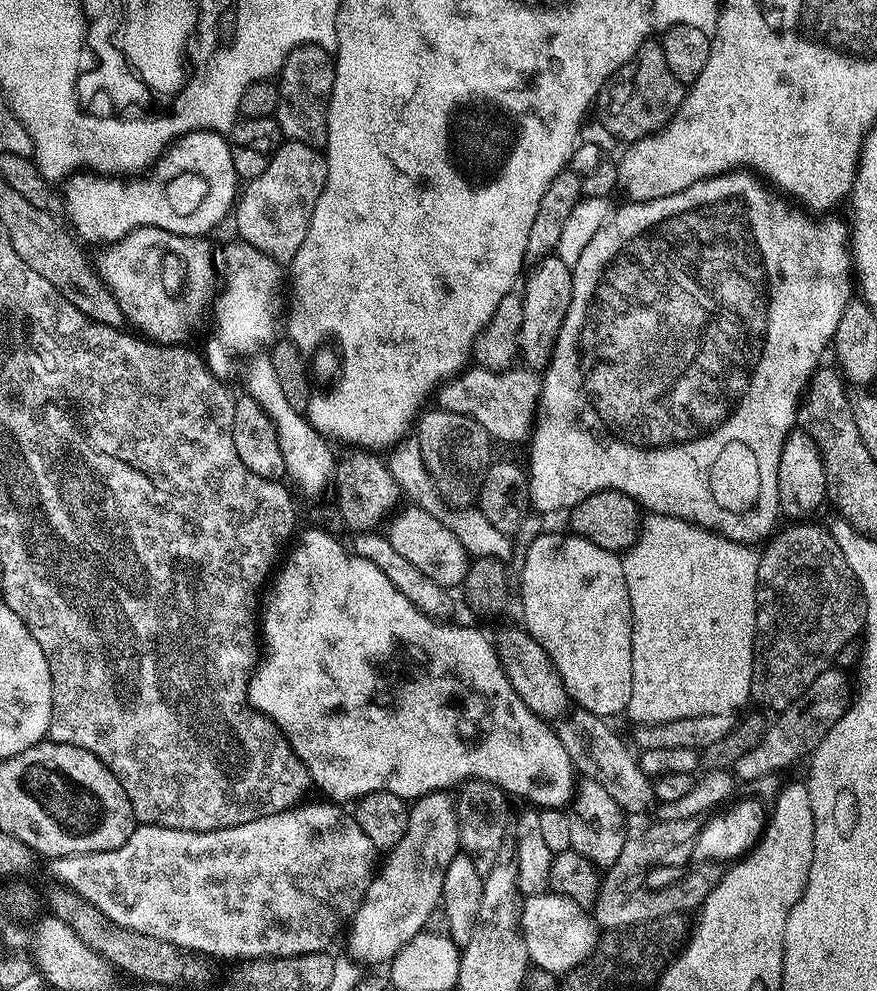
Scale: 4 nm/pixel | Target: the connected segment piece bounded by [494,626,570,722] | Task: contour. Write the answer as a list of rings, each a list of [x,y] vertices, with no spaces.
[[[520,626],[502,629],[500,637],[495,637],[494,643],[500,664],[504,667],[518,698],[522,698],[526,706],[530,706],[535,716],[542,716],[549,722],[559,721],[569,711],[570,697],[546,650],[542,650],[536,639]]]

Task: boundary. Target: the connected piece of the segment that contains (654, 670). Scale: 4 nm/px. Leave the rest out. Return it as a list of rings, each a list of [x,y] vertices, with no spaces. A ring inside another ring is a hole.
[[[648,514],[643,517],[640,535],[632,547],[622,556],[626,574],[626,590],[630,594],[632,611],[632,689],[626,713],[633,725],[661,724],[674,722],[674,718],[694,718],[702,714],[732,714],[735,708],[749,703],[752,695],[752,675],[754,674],[754,654],[756,653],[756,565],[757,553],[749,545],[727,540],[716,532],[707,532],[695,524],[679,520],[673,516]]]

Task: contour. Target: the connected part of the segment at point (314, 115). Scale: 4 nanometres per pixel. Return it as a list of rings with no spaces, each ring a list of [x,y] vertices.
[[[298,44],[284,60],[278,73],[280,98],[274,117],[284,140],[302,142],[321,150],[328,147],[328,107],[334,90],[336,62],[323,44]]]

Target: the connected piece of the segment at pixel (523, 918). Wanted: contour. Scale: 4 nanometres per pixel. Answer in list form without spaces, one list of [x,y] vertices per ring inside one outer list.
[[[545,894],[530,896],[523,901],[520,915],[520,931],[524,934],[528,959],[535,967],[563,974],[583,964],[598,943],[598,925],[589,909],[578,906],[565,896]]]

